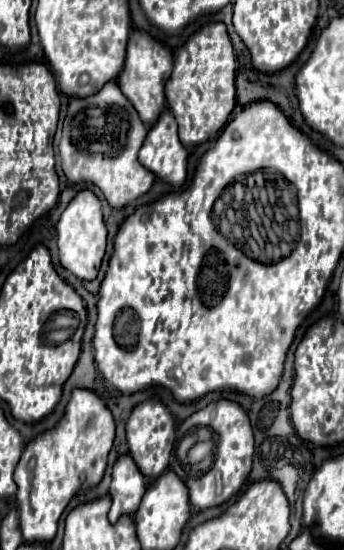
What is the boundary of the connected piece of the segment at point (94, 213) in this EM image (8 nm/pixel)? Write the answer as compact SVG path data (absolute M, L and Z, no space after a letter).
M83 189L67 203L57 223L57 245L61 265L79 279L95 279L105 255L105 241L107 241L107 229L103 225L101 203L93 191Z

